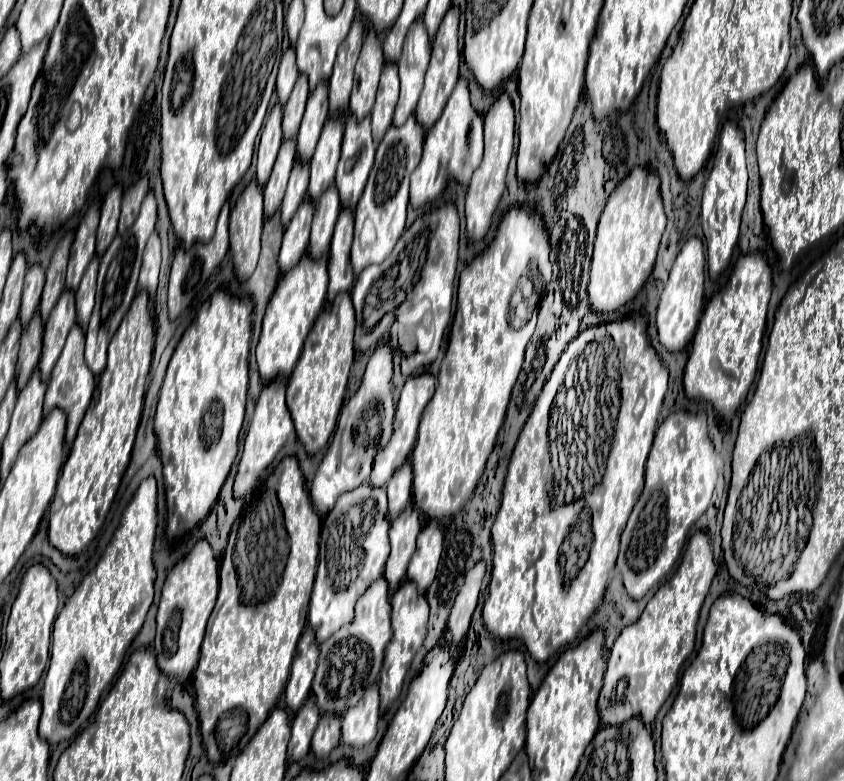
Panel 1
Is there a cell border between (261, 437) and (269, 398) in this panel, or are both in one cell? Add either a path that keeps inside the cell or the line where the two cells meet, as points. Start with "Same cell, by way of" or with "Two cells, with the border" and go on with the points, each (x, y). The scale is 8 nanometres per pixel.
Same cell, by way of (265, 402)

